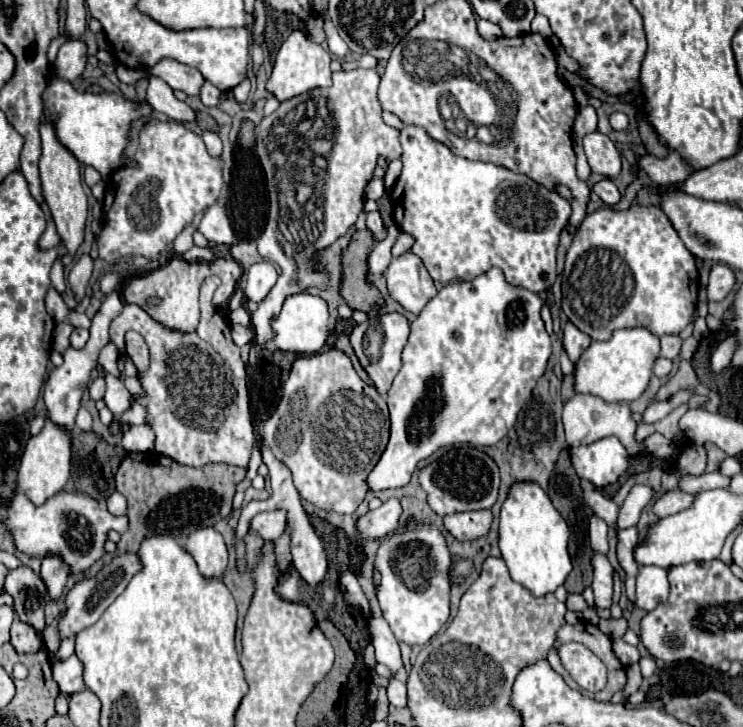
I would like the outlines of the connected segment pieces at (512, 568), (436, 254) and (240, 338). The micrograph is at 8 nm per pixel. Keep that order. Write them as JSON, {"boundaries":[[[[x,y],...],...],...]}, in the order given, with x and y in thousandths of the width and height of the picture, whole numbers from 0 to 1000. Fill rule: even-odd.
{"boundaries":[[[[721,664],[689,667],[673,706],[673,758],[686,794],[708,807],[716,821],[732,821],[759,805],[770,785],[770,772],[762,755],[764,739],[767,728],[762,717]]],[[[546,172],[538,183],[541,197],[541,241],[536,243],[528,279],[530,301],[544,320],[560,326],[560,337],[552,343],[560,348],[584,387],[606,389],[614,381],[622,387],[635,387],[643,378],[651,378],[659,367],[673,367],[681,378],[681,387],[700,392],[719,403],[738,400],[748,387],[748,340],[756,315],[764,307],[770,293],[767,276],[754,271],[748,260],[738,260],[716,249],[703,238],[692,238],[681,230],[633,221],[611,213],[598,197],[584,194],[573,177],[560,172]]],[[[312,447],[312,466],[320,477],[328,477],[334,469],[339,469],[339,458],[326,447]]]]}

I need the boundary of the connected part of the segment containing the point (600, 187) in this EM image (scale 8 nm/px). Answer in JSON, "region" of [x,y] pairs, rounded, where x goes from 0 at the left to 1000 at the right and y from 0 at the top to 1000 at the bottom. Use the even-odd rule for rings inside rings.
{"region":[[[813,246],[813,249],[808,249],[808,252],[802,252],[799,254],[799,265],[813,276],[813,279],[818,279],[818,282],[829,282],[832,276],[834,276],[834,263],[832,263],[832,257],[821,249],[821,246]]]}

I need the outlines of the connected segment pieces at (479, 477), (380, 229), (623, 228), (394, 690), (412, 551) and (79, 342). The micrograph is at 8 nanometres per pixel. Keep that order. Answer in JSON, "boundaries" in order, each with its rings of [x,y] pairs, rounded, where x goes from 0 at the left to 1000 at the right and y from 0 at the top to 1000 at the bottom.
{"boundaries":[[[[633,612],[614,615],[600,620],[592,631],[581,634],[571,645],[563,648],[563,664],[576,681],[579,700],[598,711],[616,703],[635,703],[635,700],[659,700],[670,686],[673,673],[673,651],[670,640],[662,629],[651,620],[638,618]]],[[[498,290],[495,293],[495,315],[501,320],[506,320],[506,329],[517,329],[520,326],[520,315],[514,309],[514,298],[509,290]]],[[[851,282],[840,290],[808,285],[789,296],[762,348],[756,376],[756,425],[764,439],[799,469],[818,469],[826,453],[872,450],[880,461],[913,461],[929,442],[939,417],[937,354],[921,343],[899,298],[880,282]]],[[[528,934],[522,942],[522,961],[530,972],[541,975],[549,970],[549,959],[546,959],[546,942],[538,939],[536,934]]],[[[581,722],[522,736],[506,761],[503,780],[514,788],[509,827],[528,871],[546,887],[573,887],[606,846],[606,758],[598,736]]],[[[100,453],[94,461],[94,477],[100,480],[110,480],[118,472],[118,455],[116,453]]]]}

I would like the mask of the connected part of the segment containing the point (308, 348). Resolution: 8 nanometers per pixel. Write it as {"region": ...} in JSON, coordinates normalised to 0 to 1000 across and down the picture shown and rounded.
{"region":[[[401,403],[398,409],[388,409],[382,414],[377,436],[366,442],[366,453],[371,453],[371,464],[366,469],[371,480],[393,486],[428,486],[441,466],[441,420],[433,409],[417,403]]]}

